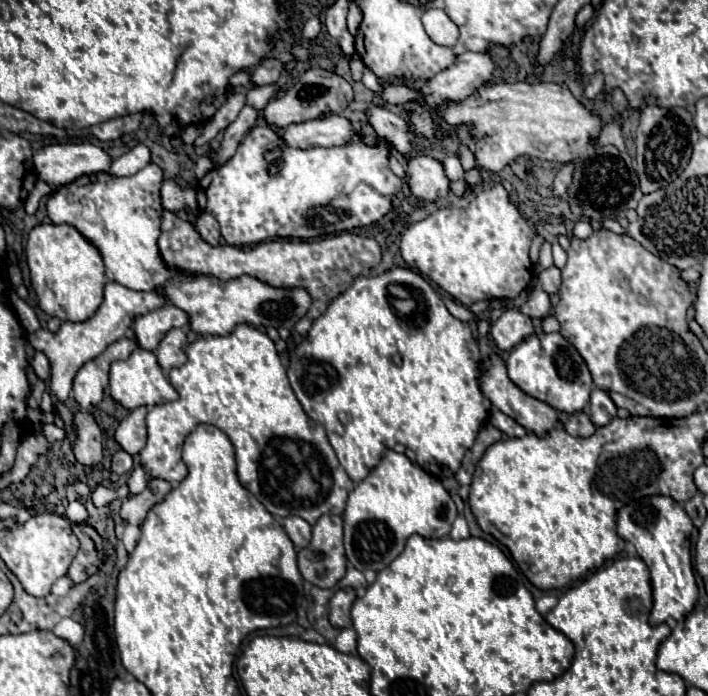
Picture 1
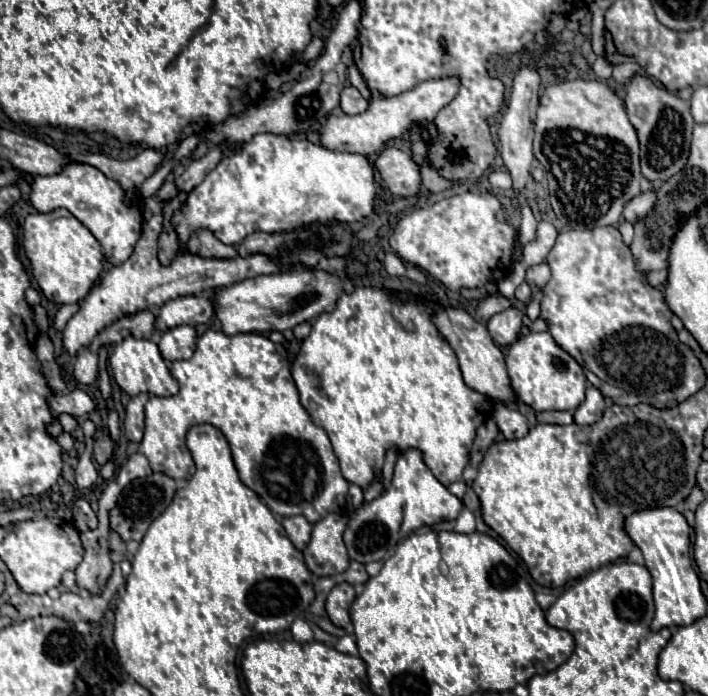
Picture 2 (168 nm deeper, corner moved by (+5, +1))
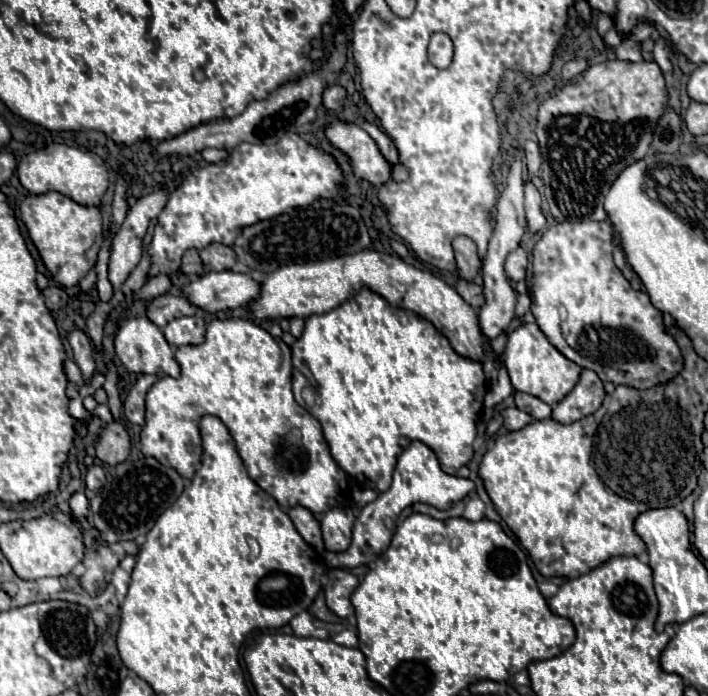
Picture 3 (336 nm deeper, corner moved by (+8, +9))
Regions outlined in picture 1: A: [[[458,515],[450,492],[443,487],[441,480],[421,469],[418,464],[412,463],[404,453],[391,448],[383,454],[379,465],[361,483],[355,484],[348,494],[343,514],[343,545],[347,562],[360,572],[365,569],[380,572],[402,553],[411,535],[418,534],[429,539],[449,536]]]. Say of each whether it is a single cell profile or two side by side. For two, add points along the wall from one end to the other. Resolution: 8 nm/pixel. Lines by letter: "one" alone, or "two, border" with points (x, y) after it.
A: one

